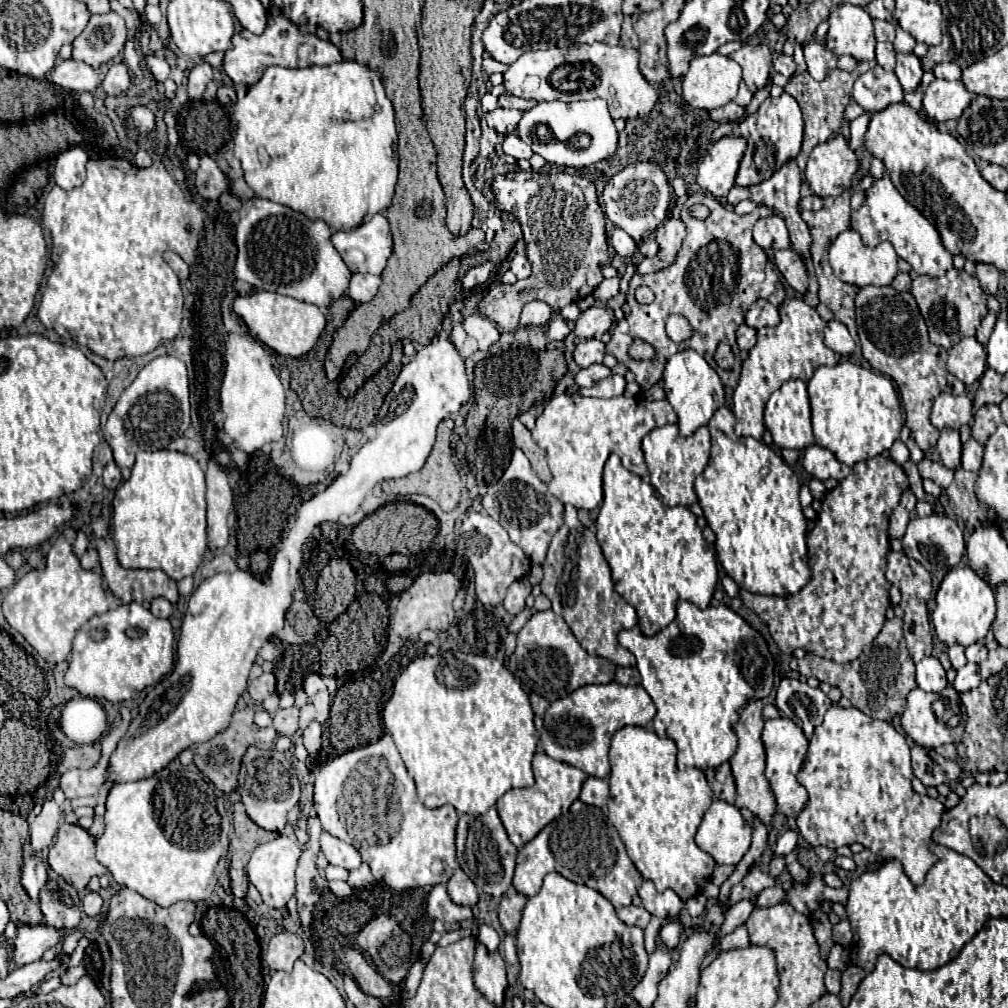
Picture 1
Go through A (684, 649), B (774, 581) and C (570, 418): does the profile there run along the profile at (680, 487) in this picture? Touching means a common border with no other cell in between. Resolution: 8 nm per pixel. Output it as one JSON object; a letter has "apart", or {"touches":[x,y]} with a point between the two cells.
{"A":"apart","B":{"touches":[705,466]},"C":{"touches":[641,444]}}

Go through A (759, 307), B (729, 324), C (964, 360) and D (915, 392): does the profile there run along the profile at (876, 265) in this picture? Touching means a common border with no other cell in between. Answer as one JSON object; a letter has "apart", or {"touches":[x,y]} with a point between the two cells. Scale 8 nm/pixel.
{"A":"apart","B":"apart","C":"apart","D":{"touches":[875,286]}}

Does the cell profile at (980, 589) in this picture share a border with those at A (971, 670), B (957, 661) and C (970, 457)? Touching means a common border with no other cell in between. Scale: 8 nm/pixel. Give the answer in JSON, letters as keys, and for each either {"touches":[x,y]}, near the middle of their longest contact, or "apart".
{"A":"apart","B":{"touches":[957,644]},"C":"apart"}

